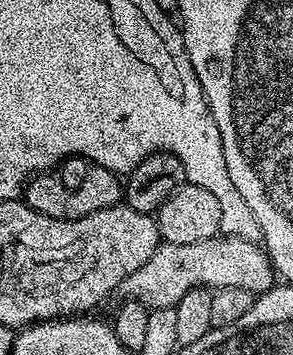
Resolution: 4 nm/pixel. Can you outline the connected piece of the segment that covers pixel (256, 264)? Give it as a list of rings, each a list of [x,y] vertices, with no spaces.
[[[218,236],[211,240],[199,240],[199,244],[171,244],[162,241],[151,260],[136,272],[131,272],[120,286],[120,293],[126,299],[141,302],[150,310],[167,308],[179,304],[187,292],[204,286],[213,290],[223,288],[247,288],[254,296],[272,290],[275,285],[275,271],[268,254],[258,243],[242,238]]]

